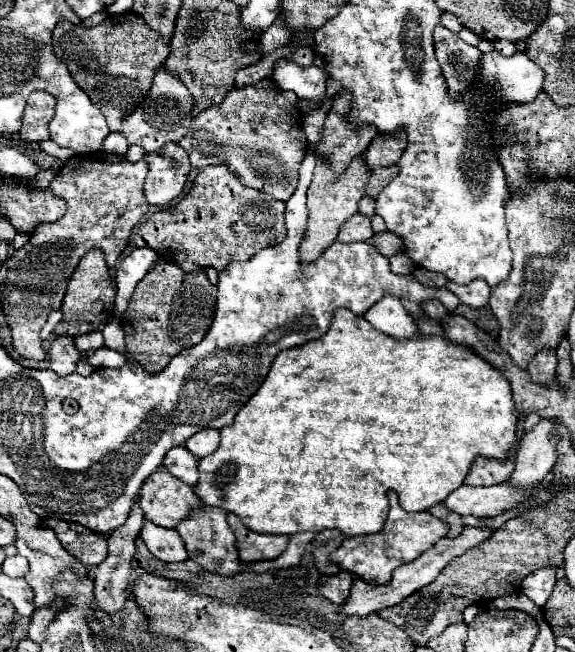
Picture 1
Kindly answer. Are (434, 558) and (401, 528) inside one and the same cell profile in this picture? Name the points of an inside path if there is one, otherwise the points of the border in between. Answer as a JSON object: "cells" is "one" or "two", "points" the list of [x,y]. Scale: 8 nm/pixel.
{"cells":"two","points":[[354,578],[361,578],[367,583],[384,585],[389,582],[396,568],[413,562],[426,550],[435,546],[436,542],[447,537]]}

